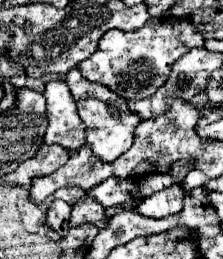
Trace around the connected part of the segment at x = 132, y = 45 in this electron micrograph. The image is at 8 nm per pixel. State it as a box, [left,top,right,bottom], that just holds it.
[78,16,204,100]

